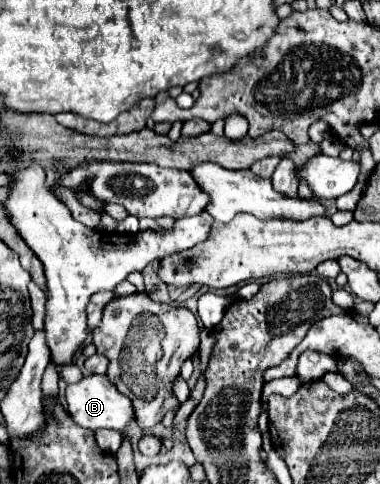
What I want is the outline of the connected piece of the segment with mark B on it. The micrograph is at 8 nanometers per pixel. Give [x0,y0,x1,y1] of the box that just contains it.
[67,375,133,431]

